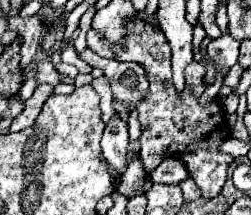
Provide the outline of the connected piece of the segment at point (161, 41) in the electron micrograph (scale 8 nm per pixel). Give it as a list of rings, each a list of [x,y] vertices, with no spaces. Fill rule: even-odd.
[[[137,16],[127,22],[127,34],[119,44],[107,42],[99,32],[89,30],[87,46],[103,56],[121,62],[139,62],[145,66],[149,76],[149,92],[137,106],[139,122],[141,122],[141,152],[139,158],[147,172],[155,170],[165,152],[171,152],[175,158],[183,160],[191,172],[191,178],[201,188],[203,198],[213,198],[227,180],[227,166],[233,162],[231,154],[219,152],[221,128],[225,128],[225,112],[219,102],[209,102],[207,106],[199,106],[199,96],[205,90],[203,76],[205,66],[201,62],[191,62],[185,70],[185,90],[179,94],[172,83],[171,48],[165,35],[157,26],[145,24]],[[211,162],[211,166],[209,166]]]

